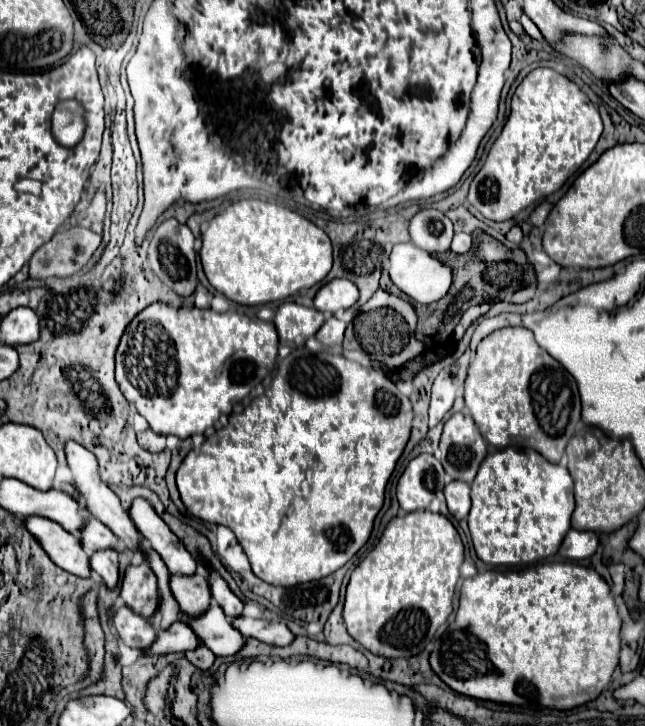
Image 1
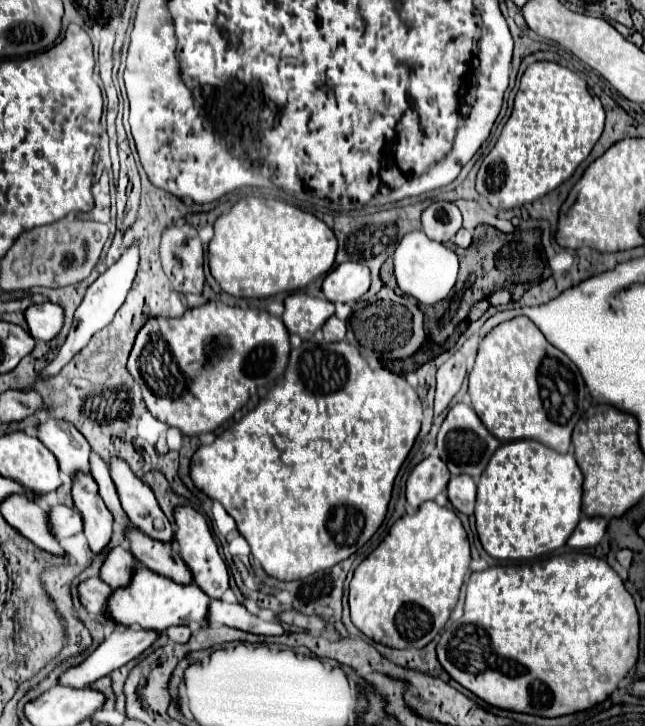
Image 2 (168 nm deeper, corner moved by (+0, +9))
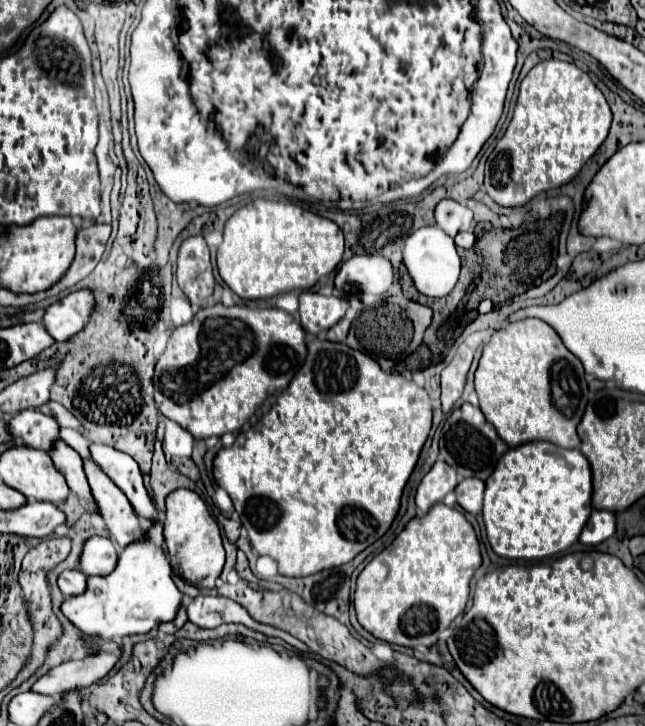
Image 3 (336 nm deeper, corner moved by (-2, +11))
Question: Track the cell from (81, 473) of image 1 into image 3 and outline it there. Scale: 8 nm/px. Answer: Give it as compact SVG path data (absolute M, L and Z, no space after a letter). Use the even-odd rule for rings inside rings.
M34 409L20 411L6 423L6 431L12 437L22 439L26 447L50 451L52 443L58 439L58 423L54 417L44 415Z

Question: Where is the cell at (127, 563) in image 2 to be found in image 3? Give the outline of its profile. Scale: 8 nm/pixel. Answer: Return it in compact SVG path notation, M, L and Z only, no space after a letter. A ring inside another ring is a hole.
M88 537L82 545L80 553L80 571L84 575L106 575L112 573L118 561L116 545L112 545L112 539L106 537Z

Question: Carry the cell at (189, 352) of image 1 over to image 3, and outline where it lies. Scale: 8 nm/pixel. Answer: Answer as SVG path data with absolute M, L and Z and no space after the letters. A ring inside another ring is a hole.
M214 305L214 307L206 307L206 309L200 309L194 319L178 329L174 329L174 333L170 335L170 341L168 341L168 347L166 347L166 353L162 355L162 359L158 361L156 365L156 373L154 373L154 383L156 383L156 405L158 409L162 411L164 417L176 421L178 425L182 425L186 431L190 431L194 435L194 439L208 439L212 435L216 437L222 437L224 433L232 433L232 431L238 431L254 413L256 409L274 393L282 391L292 379L294 379L294 373L302 367L302 361L306 361L306 331L298 325L298 321L282 311L282 309L250 309L250 307L244 307L244 305L236 305L236 307L224 307L224 305Z

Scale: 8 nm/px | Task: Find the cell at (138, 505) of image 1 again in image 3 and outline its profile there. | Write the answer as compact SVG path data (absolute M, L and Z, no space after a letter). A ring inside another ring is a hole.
M90 443L90 457L122 489L122 493L128 497L130 505L140 517L156 521L154 503L142 485L138 463L130 455L116 451L114 447L104 443Z

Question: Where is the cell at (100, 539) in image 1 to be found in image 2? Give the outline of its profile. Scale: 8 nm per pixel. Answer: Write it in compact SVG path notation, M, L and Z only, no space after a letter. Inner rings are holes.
M54 505L48 511L48 517L52 531L58 539L66 539L84 531L84 519L80 519L80 511L70 509L66 505Z

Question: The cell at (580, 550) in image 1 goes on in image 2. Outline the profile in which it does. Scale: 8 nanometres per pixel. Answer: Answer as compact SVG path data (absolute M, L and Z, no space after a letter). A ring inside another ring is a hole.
M582 517L578 527L572 531L568 539L568 547L572 549L586 549L600 543L600 539L606 533L608 519L604 517Z

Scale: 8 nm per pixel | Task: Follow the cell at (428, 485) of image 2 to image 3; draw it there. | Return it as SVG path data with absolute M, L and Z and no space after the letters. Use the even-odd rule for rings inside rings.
M438 459L418 487L418 493L416 493L418 509L422 513L428 513L432 509L432 505L444 503L446 506L458 509L464 514L463 509L456 501L454 491L456 485L458 485L458 477L456 477L454 469L450 465L446 465L446 461Z

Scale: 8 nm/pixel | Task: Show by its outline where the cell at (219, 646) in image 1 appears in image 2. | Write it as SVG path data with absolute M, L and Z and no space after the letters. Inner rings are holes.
M138 567L130 585L124 589L116 589L108 599L108 613L124 629L138 623L142 629L164 631L172 625L190 625L190 623L206 625L208 603L210 603L208 595L204 595L204 591L200 591L200 587L196 587L194 583L178 585L168 577L148 571L146 567Z

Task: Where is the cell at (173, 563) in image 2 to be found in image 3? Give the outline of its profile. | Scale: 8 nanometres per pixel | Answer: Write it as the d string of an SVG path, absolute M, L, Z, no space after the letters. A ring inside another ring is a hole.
M84 459L86 479L90 491L94 493L94 501L98 501L98 513L106 523L112 539L120 549L130 545L132 541L142 539L144 527L134 513L126 495L110 481L110 477L90 459Z

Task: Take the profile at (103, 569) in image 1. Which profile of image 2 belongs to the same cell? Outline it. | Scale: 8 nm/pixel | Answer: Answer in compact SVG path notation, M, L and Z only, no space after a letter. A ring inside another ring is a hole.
M76 475L72 497L76 509L84 517L84 535L92 553L102 553L112 539L112 513L106 509L102 497L98 495L98 485L92 475Z

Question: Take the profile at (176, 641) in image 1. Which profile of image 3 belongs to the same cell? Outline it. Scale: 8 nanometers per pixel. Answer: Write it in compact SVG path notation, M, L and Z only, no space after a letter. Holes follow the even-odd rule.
M104 641L94 655L86 655L80 661L66 661L46 675L42 675L30 691L40 695L60 695L64 691L74 691L100 681L120 659L120 645Z

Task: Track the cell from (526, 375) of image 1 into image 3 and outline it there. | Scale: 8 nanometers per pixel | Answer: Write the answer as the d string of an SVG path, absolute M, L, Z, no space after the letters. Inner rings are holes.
M522 319L496 331L482 351L474 383L484 417L510 447L530 441L550 441L566 449L580 447L576 427L588 403L584 367L548 323Z

